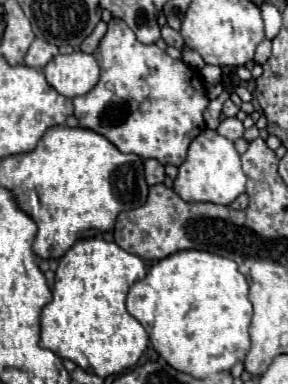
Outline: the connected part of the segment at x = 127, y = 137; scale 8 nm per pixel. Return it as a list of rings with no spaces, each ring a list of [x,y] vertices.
[[[116,17],[110,19],[108,31],[94,51],[94,57],[100,63],[100,79],[92,91],[74,97],[74,115],[80,121],[80,127],[102,133],[122,153],[136,153],[142,159],[158,159],[162,165],[172,163],[178,167],[186,159],[190,141],[198,137],[206,127],[202,115],[208,107],[208,95],[200,73],[180,59],[172,59],[158,45],[142,45],[134,31]]]

